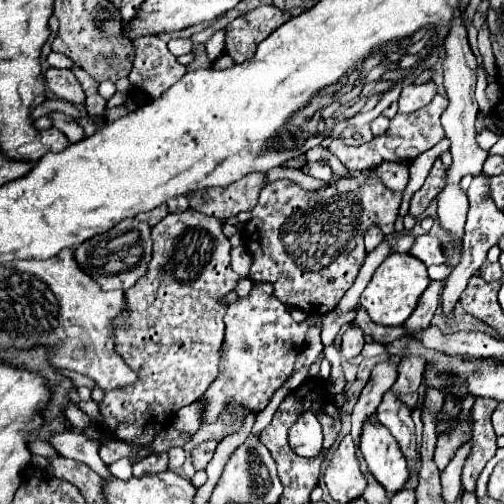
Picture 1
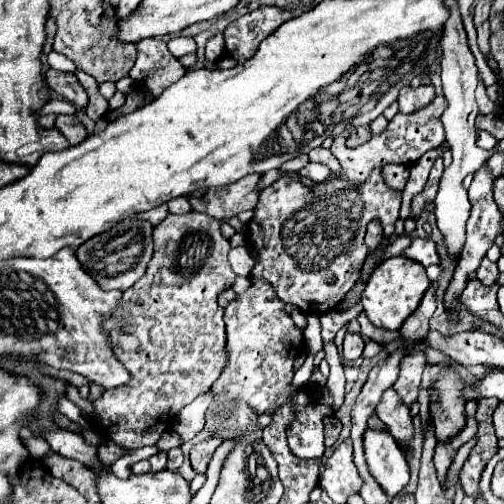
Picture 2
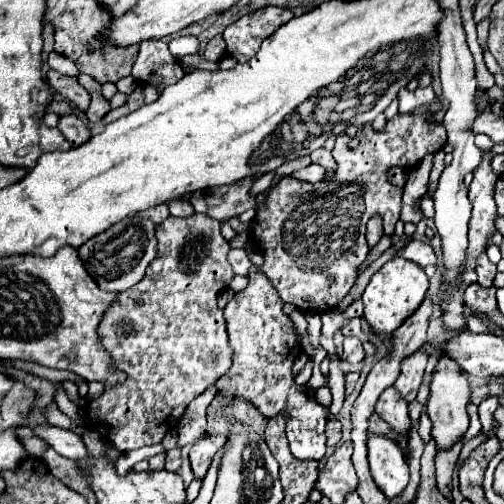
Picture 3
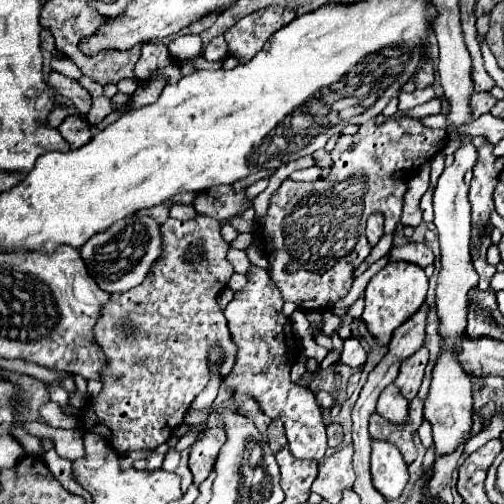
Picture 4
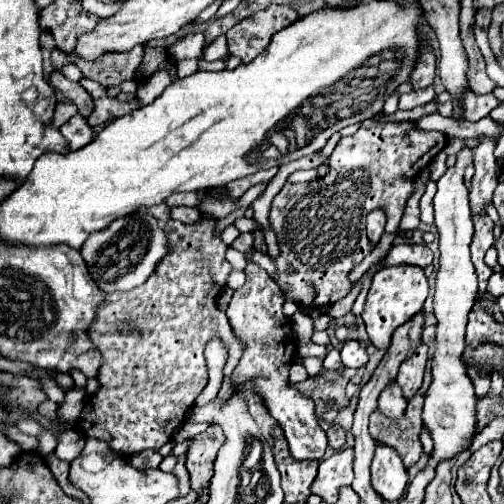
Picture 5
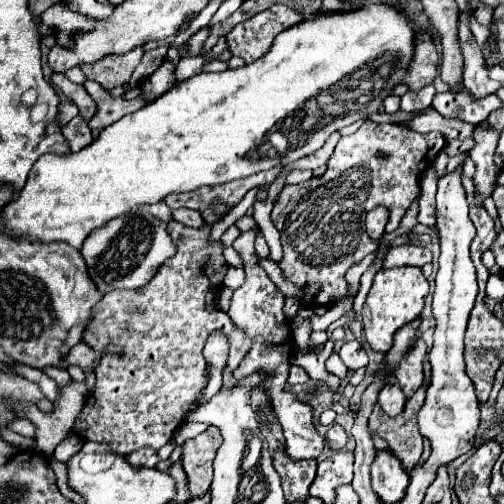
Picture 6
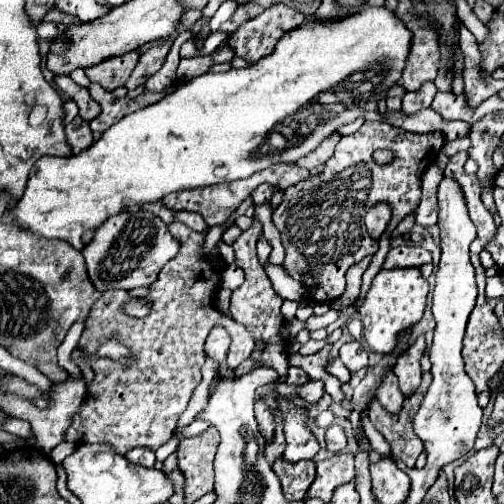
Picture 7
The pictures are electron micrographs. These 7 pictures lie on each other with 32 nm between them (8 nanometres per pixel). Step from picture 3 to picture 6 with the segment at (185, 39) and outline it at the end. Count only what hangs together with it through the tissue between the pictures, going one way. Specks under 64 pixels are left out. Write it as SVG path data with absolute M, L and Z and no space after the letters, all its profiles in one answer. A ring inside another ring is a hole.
M202 28L198 34L194 34L186 44L190 44L190 48L192 48L192 54L188 54L188 56L196 56L196 54L200 54L200 50L202 50L202 44L204 44L204 40L208 38L208 30L206 28Z

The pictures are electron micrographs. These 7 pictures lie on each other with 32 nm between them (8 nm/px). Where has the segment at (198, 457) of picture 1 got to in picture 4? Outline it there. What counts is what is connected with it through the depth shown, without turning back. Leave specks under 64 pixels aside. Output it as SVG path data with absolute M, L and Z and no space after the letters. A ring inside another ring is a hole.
M208 428L190 446L188 468L194 476L196 486L200 486L210 476L216 454L222 448L222 444L224 444L224 430L222 428Z

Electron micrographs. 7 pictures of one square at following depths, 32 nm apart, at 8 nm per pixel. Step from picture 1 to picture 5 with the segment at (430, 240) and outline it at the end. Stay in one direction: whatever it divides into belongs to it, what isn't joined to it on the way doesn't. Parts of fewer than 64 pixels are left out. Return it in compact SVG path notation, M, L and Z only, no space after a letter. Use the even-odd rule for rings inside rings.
M402 244L402 246L392 246L390 252L384 258L384 266L428 266L432 264L432 250L424 244Z

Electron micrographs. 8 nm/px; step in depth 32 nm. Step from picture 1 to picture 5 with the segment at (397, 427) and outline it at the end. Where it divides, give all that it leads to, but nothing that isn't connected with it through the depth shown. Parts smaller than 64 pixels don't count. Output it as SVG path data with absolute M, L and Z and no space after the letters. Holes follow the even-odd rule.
M392 380L380 394L378 398L378 408L380 412L384 412L390 418L396 416L404 416L404 408L406 408L406 398L402 396L400 386L396 384L396 380Z

